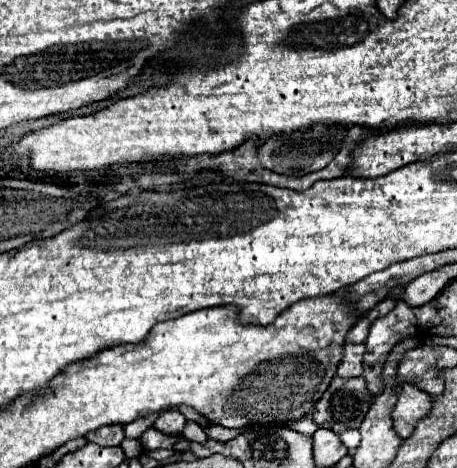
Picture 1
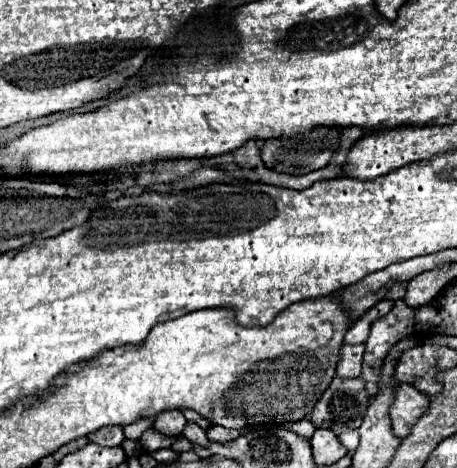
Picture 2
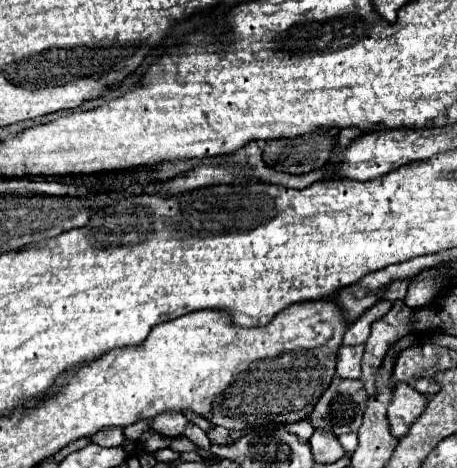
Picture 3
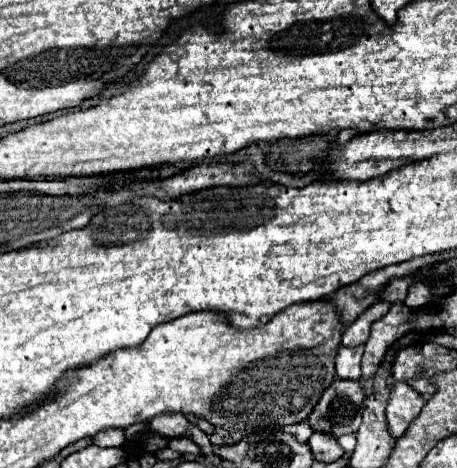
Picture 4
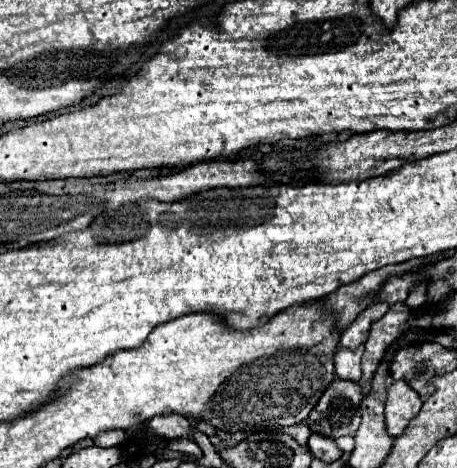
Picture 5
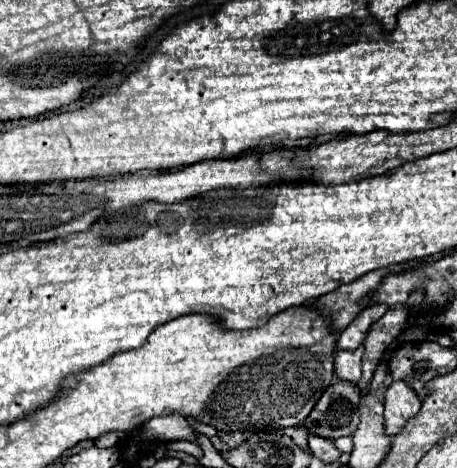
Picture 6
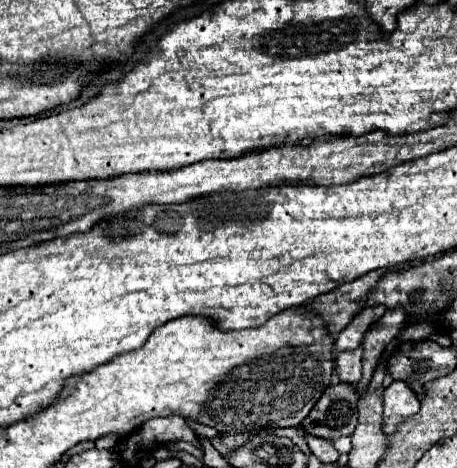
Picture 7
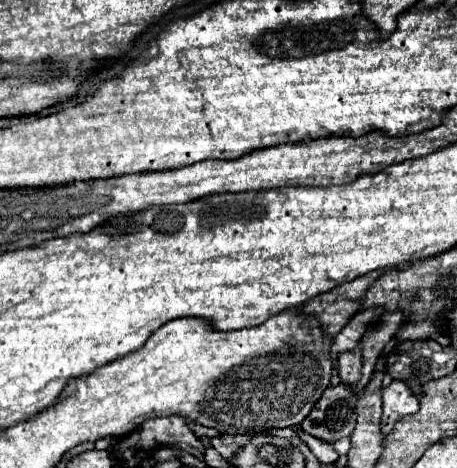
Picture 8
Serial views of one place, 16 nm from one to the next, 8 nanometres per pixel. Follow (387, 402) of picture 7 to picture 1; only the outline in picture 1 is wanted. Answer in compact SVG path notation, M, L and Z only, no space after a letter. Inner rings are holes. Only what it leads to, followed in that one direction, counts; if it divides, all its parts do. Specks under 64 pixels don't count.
M404 384L402 390L398 392L398 402L392 412L394 420L394 430L398 432L400 438L408 438L414 430L416 424L428 416L432 410L432 396L424 390L420 390L416 384Z

